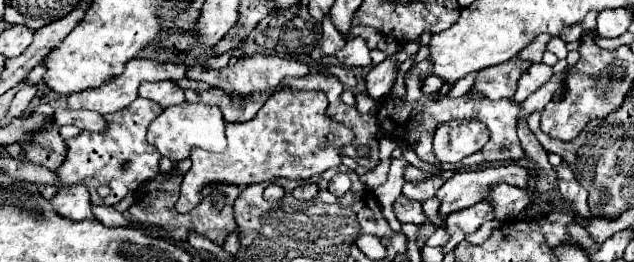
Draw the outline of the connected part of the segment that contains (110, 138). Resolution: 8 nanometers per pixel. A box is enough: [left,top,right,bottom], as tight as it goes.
[56,98,162,206]

